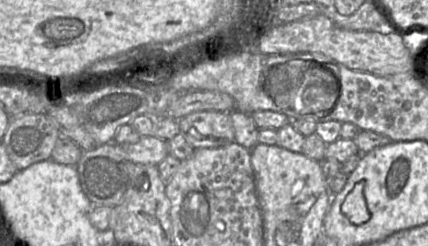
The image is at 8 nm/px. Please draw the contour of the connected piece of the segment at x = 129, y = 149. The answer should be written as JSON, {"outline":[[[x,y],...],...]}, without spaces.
{"outline":[[[141,136],[134,144],[120,144],[123,158],[137,164],[158,165],[168,156],[168,141],[155,136]]]}

